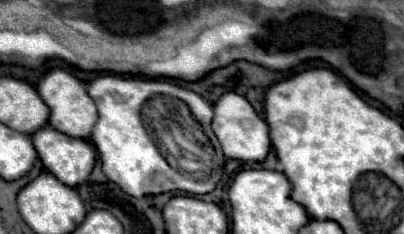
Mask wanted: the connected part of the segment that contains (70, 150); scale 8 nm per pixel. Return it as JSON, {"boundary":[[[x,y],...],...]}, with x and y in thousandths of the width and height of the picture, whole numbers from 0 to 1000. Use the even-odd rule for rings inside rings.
{"boundary":[[[121,534],[87,560],[77,594],[106,714],[121,739],[141,748],[151,782],[171,799],[191,799],[220,756],[240,671],[230,611],[210,594],[171,585]]]}

